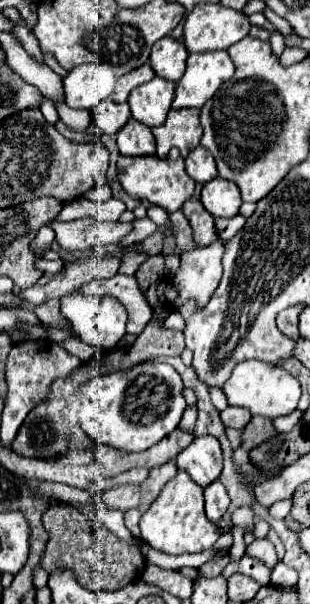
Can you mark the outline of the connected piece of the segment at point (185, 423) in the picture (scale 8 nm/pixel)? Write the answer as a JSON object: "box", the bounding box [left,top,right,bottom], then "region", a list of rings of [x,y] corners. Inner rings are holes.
{"box":[178,404,197,432],"region":[[[195,404],[191,407],[186,408],[178,427],[183,431],[192,432],[195,427],[196,419],[197,419],[197,407]]]}

